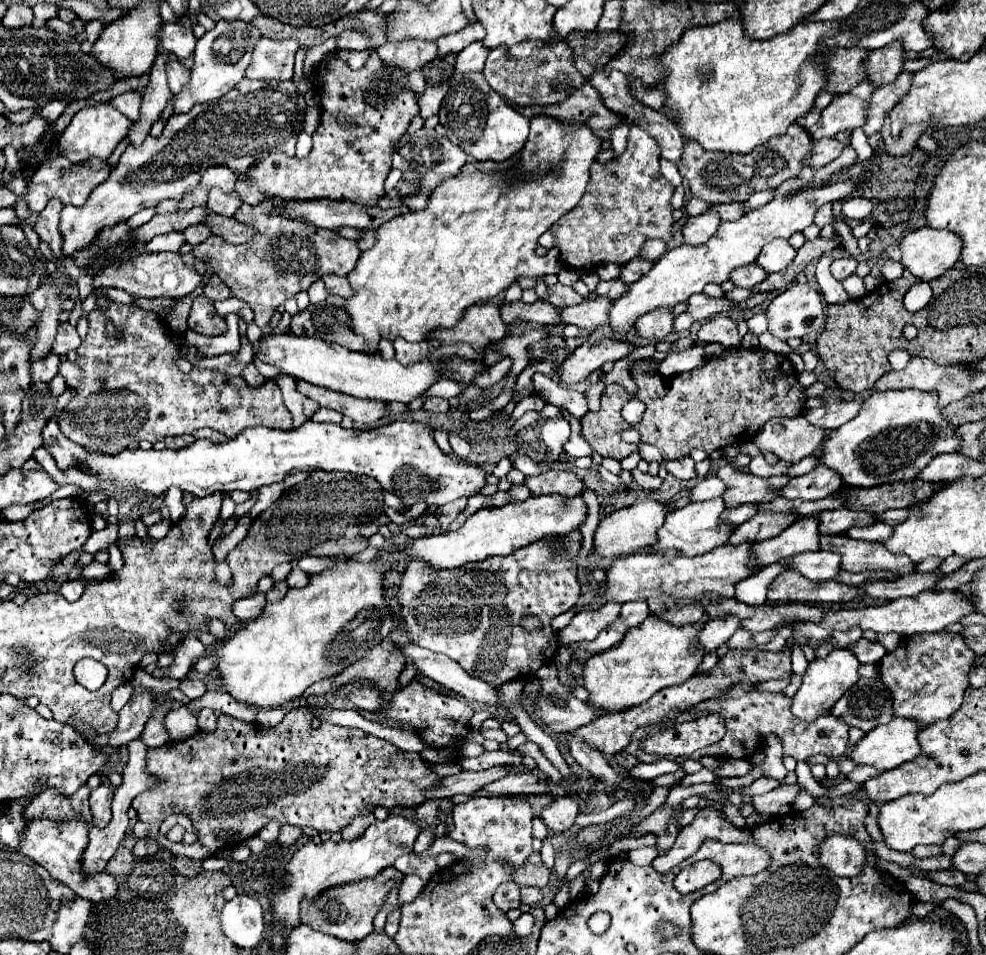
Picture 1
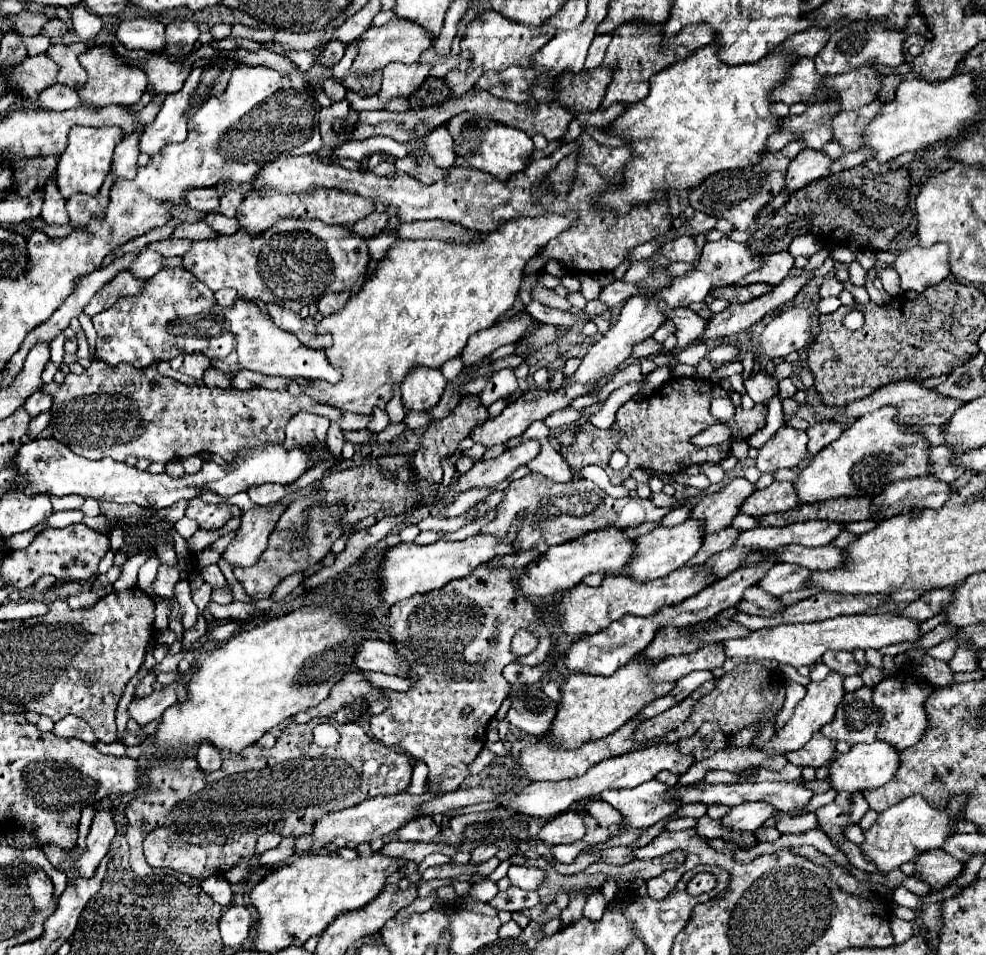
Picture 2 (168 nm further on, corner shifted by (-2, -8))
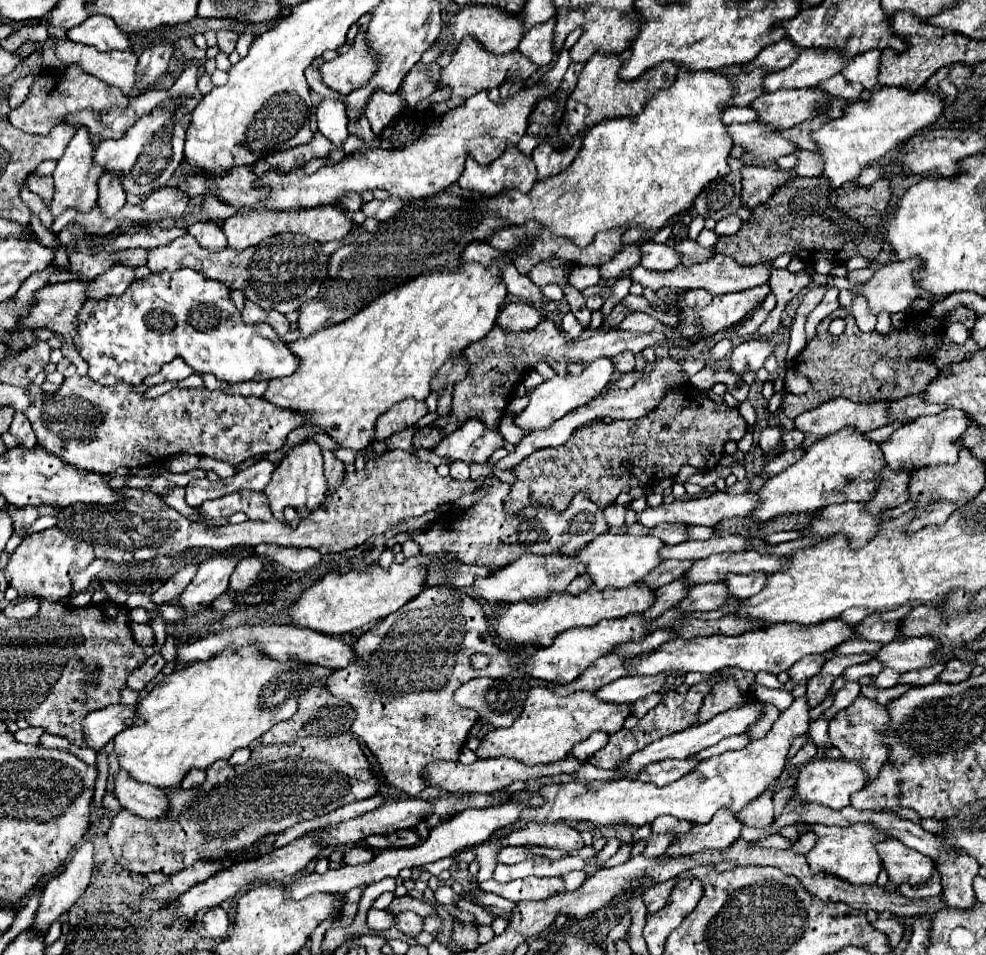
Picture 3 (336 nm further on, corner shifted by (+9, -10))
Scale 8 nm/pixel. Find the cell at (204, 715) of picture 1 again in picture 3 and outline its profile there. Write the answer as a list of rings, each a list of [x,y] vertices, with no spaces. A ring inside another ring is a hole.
[[[192,769],[186,773],[186,777],[182,779],[182,789],[190,789],[190,787],[198,787],[198,783],[202,783],[206,779],[206,771],[202,769]]]

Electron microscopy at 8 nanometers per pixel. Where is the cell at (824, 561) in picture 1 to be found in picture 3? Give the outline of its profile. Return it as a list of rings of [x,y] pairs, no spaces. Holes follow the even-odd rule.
[[[750,573],[750,575],[728,575],[726,577],[726,585],[730,589],[730,593],[734,597],[740,599],[748,599],[756,593],[762,591],[762,587],[766,585],[766,573]]]

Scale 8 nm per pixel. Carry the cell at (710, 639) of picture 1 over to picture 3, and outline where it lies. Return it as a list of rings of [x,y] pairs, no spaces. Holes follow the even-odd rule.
[[[668,673],[660,675],[628,675],[598,689],[598,697],[608,703],[632,703],[650,693],[658,693],[666,685]]]

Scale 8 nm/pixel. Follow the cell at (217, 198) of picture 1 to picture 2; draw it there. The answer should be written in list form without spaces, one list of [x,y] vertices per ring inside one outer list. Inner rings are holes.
[[[209,213],[205,217],[205,223],[219,235],[233,235],[239,231],[239,225],[235,219],[229,219],[229,217],[219,215],[219,213]]]

